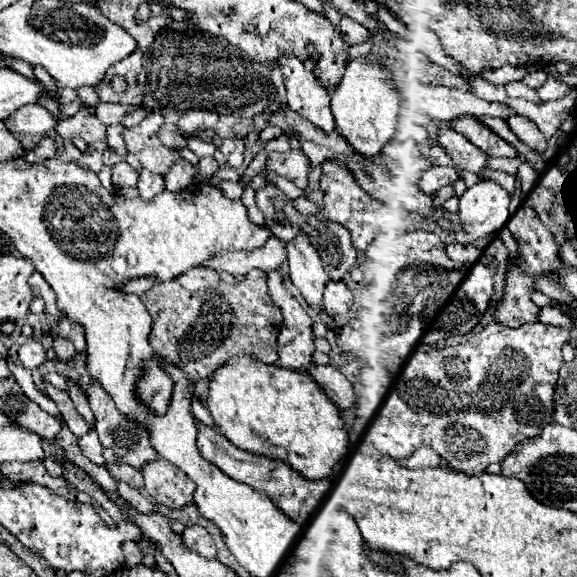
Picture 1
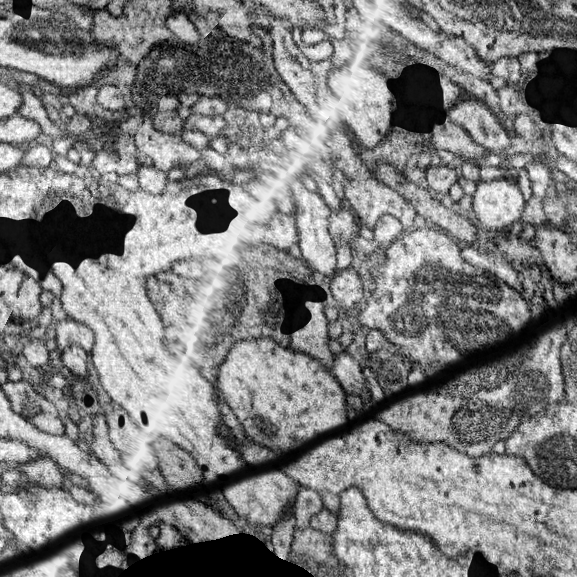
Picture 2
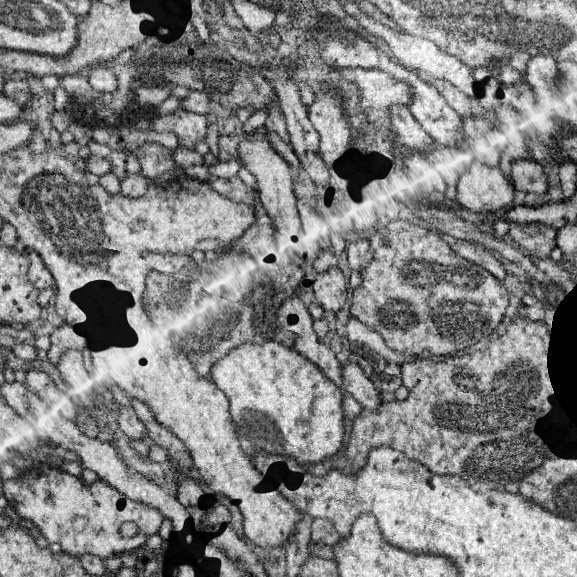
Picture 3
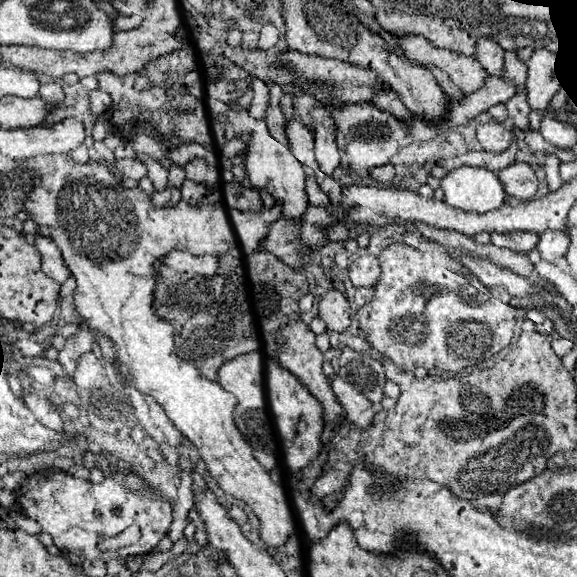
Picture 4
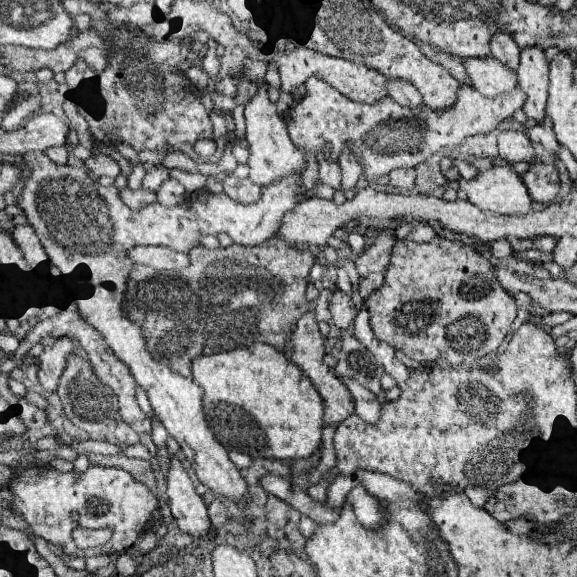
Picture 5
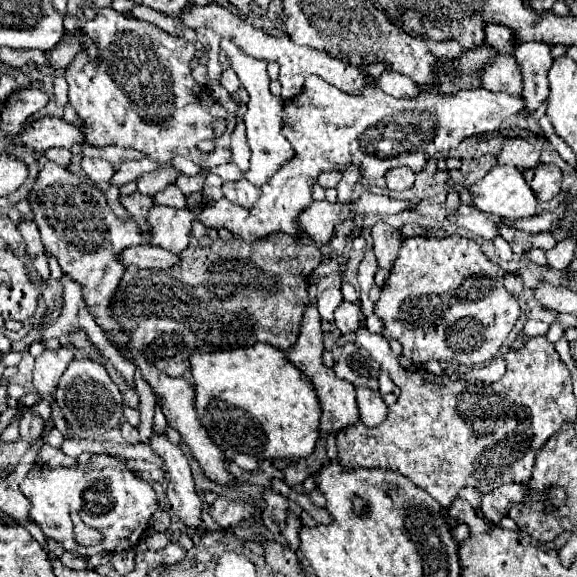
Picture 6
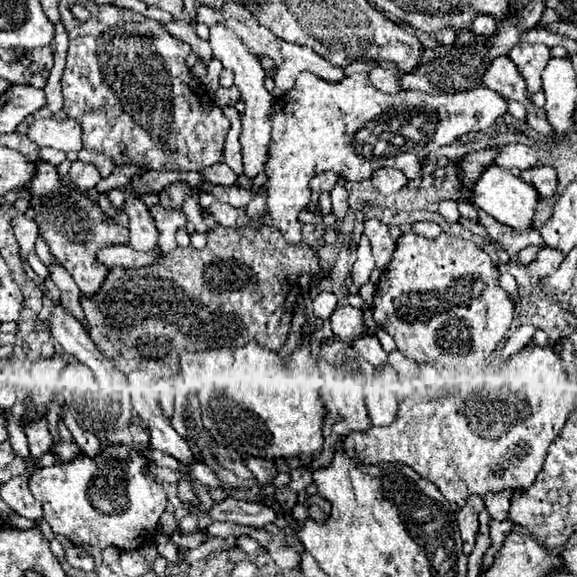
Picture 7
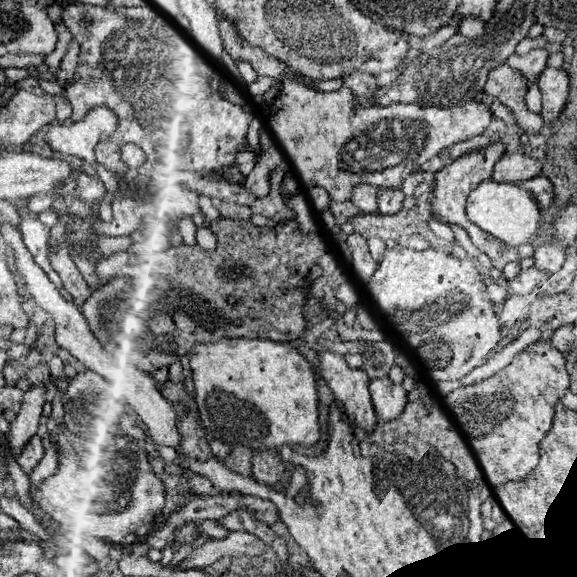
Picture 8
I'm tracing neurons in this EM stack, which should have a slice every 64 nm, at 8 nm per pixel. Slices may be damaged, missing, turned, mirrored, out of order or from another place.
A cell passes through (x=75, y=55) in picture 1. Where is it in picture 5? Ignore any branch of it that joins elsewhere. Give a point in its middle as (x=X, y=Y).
(x=18, y=16)

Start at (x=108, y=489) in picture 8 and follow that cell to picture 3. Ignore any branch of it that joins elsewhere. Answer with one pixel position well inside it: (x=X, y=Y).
(x=86, y=519)

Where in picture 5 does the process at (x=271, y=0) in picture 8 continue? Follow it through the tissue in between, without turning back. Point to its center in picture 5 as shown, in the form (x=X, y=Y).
(x=330, y=18)

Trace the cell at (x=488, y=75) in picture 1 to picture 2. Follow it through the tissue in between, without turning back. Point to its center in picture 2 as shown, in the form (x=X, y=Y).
(x=510, y=70)

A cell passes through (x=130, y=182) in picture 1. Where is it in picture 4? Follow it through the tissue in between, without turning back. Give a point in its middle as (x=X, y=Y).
(x=128, y=168)

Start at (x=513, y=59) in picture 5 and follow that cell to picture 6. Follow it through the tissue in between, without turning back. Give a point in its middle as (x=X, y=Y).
(x=501, y=38)

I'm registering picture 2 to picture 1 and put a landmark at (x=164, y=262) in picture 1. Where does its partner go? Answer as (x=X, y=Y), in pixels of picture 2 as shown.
(x=166, y=252)

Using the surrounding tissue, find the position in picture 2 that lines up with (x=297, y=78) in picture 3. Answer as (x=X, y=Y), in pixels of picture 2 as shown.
(x=324, y=85)

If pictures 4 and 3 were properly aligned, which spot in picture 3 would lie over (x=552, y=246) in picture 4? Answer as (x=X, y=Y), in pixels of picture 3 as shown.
(x=569, y=244)

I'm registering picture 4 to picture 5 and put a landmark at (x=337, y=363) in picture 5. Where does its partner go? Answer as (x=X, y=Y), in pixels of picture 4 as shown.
(x=336, y=372)

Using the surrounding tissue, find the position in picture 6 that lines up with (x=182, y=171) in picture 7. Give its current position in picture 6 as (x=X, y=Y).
(x=189, y=171)

